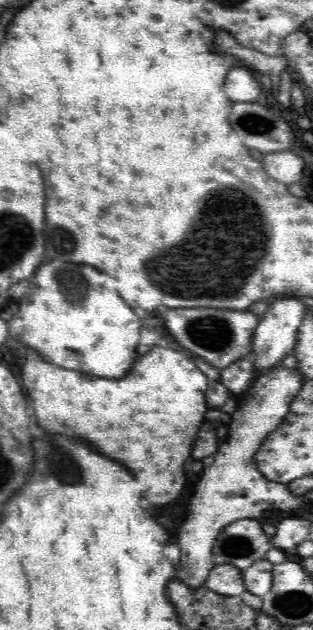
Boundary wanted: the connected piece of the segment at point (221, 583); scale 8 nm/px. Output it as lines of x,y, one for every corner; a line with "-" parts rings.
231,564
211,568
204,586
225,596
241,596
247,592
243,581
243,569

